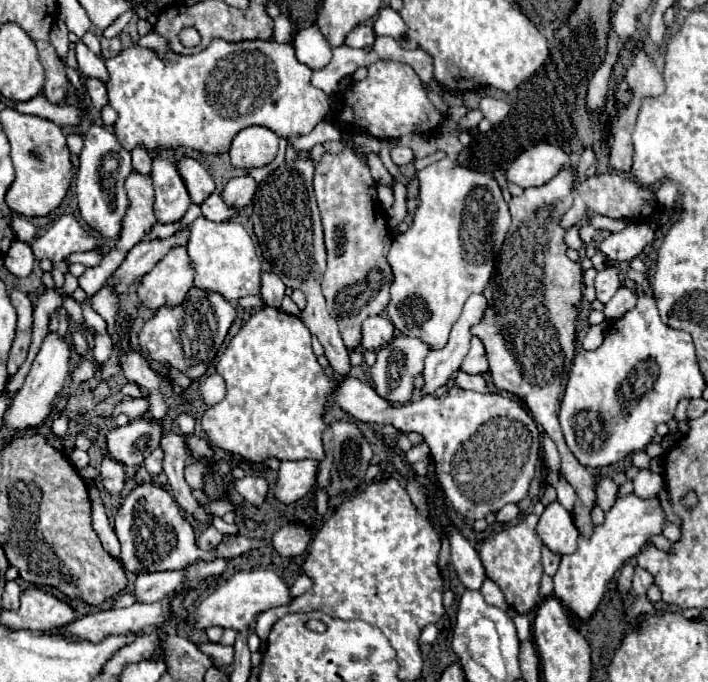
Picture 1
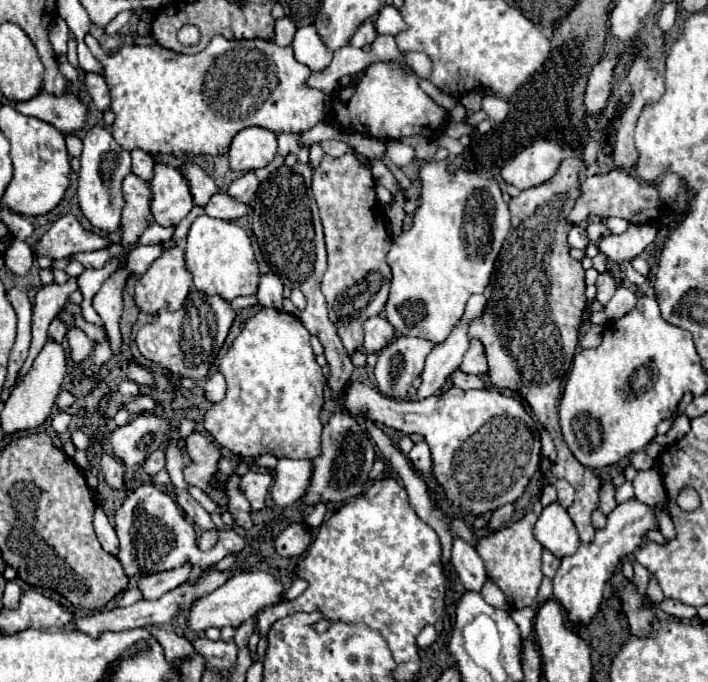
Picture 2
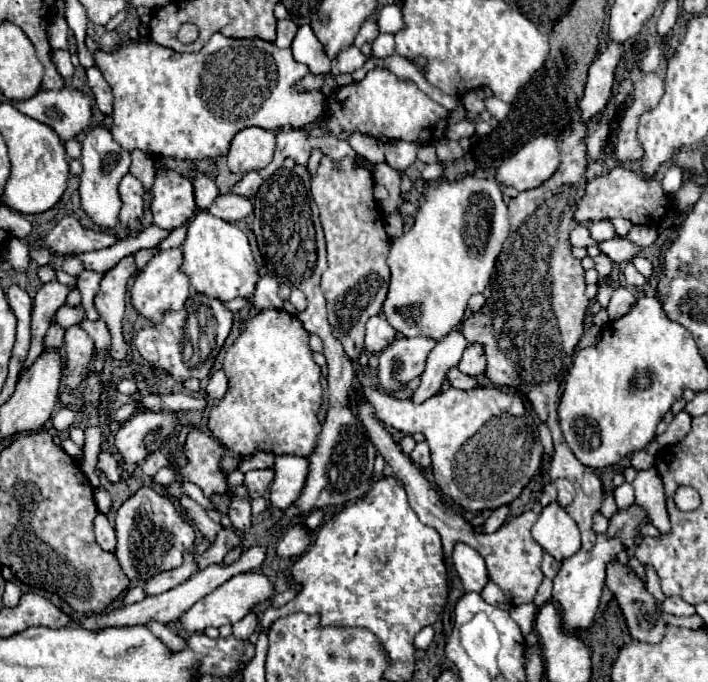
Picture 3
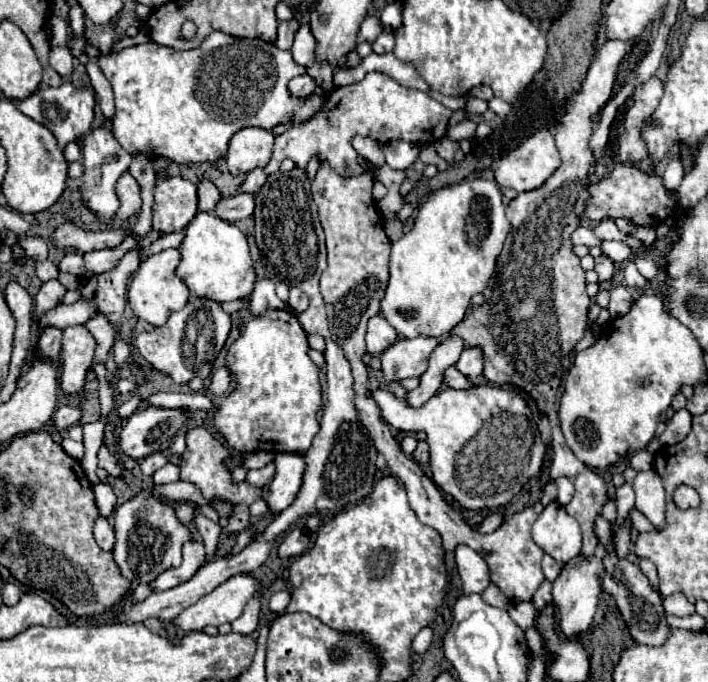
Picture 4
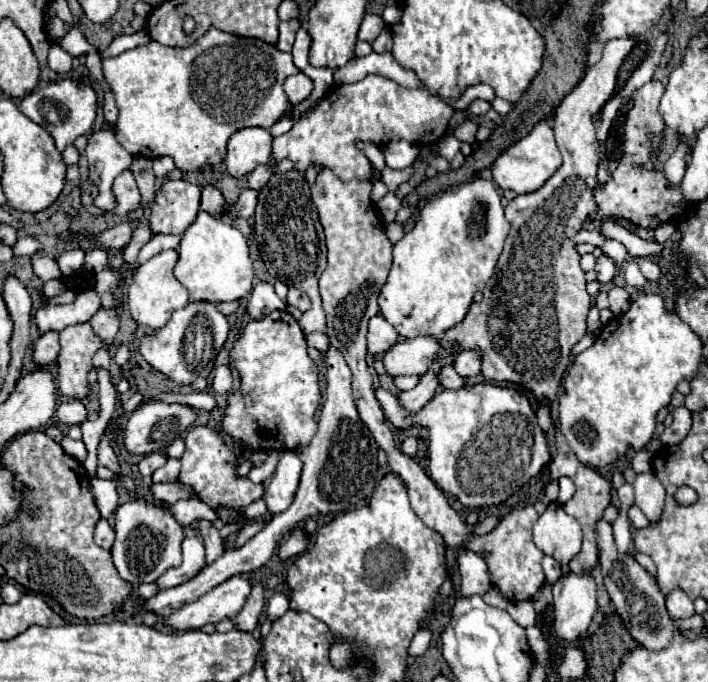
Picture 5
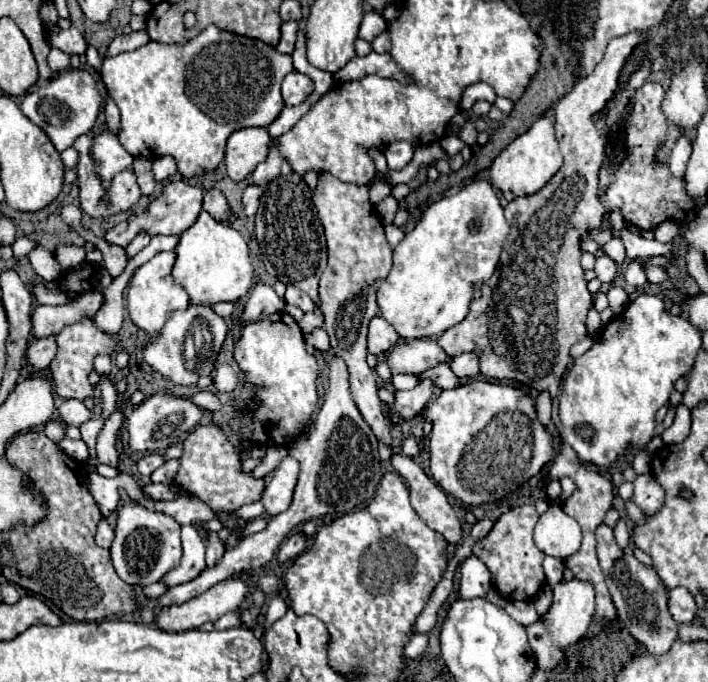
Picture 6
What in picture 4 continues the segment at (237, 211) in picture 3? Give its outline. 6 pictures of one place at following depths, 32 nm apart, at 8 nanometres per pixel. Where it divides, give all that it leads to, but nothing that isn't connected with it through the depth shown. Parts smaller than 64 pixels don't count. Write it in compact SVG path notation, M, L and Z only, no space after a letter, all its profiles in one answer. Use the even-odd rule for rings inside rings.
M234 194L228 198L220 198L212 212L228 222L248 218L254 212L254 194Z

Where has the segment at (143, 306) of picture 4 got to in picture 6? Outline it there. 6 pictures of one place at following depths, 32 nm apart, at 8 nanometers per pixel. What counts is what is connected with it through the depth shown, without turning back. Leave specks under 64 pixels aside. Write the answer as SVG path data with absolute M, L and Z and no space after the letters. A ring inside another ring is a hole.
M172 250L170 252L160 252L152 260L142 264L134 272L134 276L132 276L130 284L128 284L126 304L128 304L130 318L140 330L148 332L148 336L156 336L162 330L164 322L172 316L174 310L184 310L190 304L190 298L184 292L184 288L180 288L172 280L172 266L174 266L174 262L176 262L176 252L172 252Z

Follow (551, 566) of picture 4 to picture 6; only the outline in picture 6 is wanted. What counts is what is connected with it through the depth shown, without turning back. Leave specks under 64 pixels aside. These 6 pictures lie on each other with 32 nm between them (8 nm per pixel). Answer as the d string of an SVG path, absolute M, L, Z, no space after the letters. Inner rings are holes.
M552 556L544 558L544 574L546 574L546 582L548 586L556 586L562 580L562 572L564 572L564 564Z

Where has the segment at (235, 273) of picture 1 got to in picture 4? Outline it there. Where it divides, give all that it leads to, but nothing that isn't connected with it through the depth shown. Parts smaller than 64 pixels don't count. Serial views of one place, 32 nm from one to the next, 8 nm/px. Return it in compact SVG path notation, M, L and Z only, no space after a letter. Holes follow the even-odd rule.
M198 212L194 220L186 226L186 238L180 246L182 262L178 274L186 280L190 292L200 298L212 298L216 302L230 302L238 298L248 298L254 290L256 272L254 260L250 258L246 236L230 222Z

